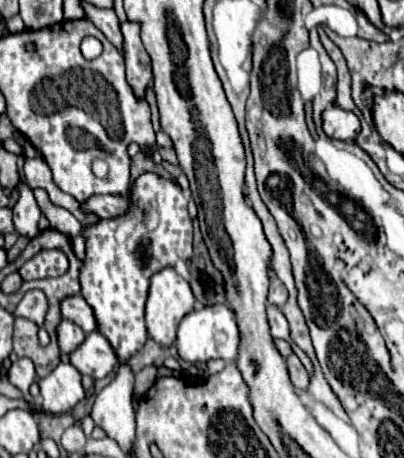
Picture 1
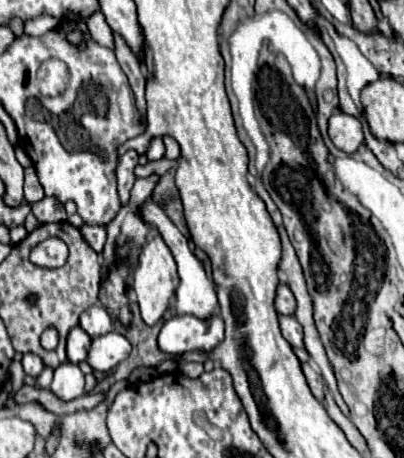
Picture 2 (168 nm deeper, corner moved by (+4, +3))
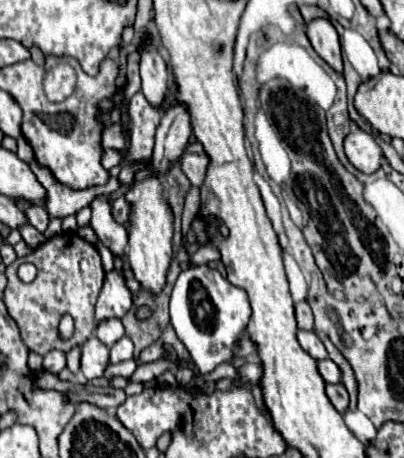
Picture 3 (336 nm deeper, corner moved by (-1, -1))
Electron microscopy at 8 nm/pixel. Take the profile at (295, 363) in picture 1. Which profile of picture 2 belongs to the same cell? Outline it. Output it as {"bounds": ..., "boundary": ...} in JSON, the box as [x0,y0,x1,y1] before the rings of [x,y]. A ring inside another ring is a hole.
{"bounds":[303,364,325,402],"boundary":[[[303,364],[303,374],[307,378],[307,384],[313,392],[313,396],[319,400],[319,402],[325,402],[325,380],[319,372],[315,372],[315,368],[311,364]]]}

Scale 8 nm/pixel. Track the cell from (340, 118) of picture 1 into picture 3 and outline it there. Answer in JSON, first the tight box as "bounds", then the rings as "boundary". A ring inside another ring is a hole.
{"bounds":[344,122,382,174],"boundary":[[[350,122],[350,134],[346,134],[344,138],[344,152],[346,158],[352,162],[352,166],[358,168],[360,172],[372,174],[380,166],[382,158],[380,146],[374,142],[370,134],[360,130],[354,122]]]}

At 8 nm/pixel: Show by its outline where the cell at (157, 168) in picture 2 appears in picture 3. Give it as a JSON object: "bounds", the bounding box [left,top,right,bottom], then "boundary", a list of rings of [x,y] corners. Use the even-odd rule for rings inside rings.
{"bounds":[180,152,208,186],"boundary":[[[184,152],[180,156],[180,168],[188,176],[192,186],[202,184],[204,174],[206,174],[206,164],[208,164],[208,158],[204,158],[204,154],[188,154],[188,152]]]}

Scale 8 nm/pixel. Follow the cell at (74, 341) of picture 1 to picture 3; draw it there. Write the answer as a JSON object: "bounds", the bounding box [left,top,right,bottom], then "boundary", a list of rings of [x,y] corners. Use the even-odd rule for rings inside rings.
{"bounds":[80,338,108,380],"boundary":[[[88,338],[82,344],[82,358],[80,358],[80,370],[82,374],[92,380],[92,378],[100,378],[104,368],[108,366],[108,348],[96,338]]]}

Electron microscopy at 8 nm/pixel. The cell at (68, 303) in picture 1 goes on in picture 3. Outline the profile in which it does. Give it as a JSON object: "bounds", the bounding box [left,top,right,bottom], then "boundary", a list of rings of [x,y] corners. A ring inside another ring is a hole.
{"bounds":[94,318,124,346],"boundary":[[[108,318],[96,326],[94,334],[98,340],[102,340],[102,344],[112,346],[116,340],[120,340],[124,336],[124,326],[118,318]]]}

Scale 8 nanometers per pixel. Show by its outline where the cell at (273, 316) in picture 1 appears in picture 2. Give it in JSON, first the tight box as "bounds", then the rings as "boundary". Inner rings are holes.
{"bounds":[279,316,303,348],"boundary":[[[279,316],[279,326],[291,346],[303,348],[303,326],[299,326],[295,316]]]}

